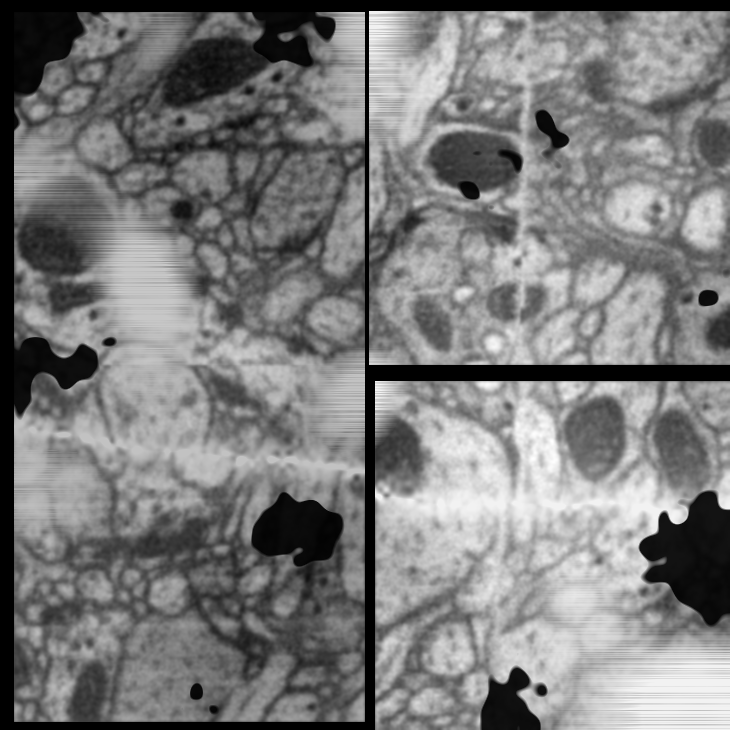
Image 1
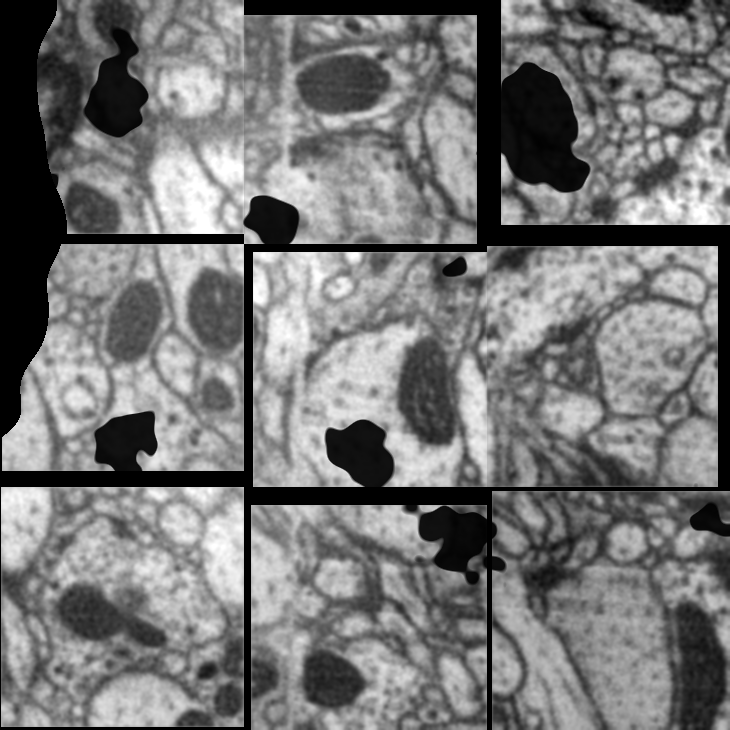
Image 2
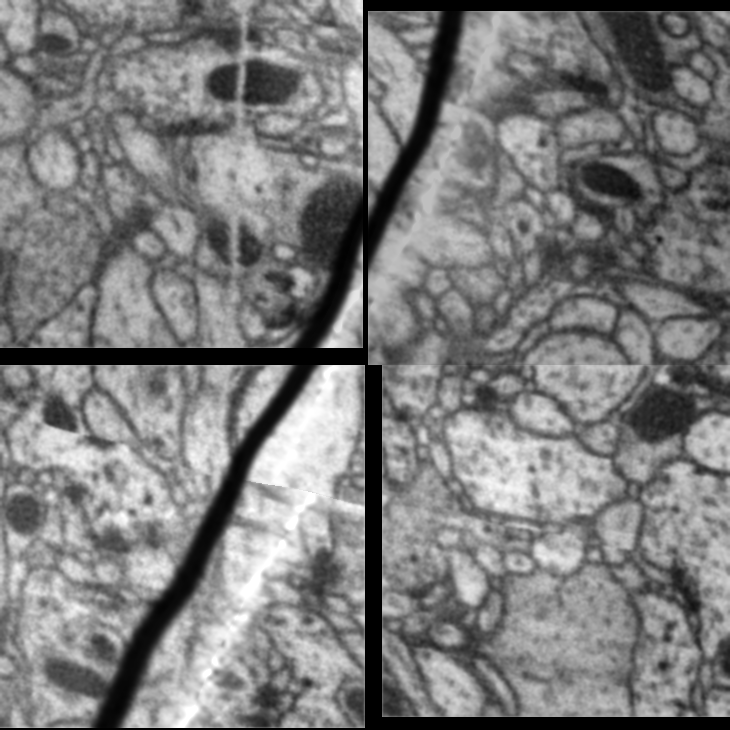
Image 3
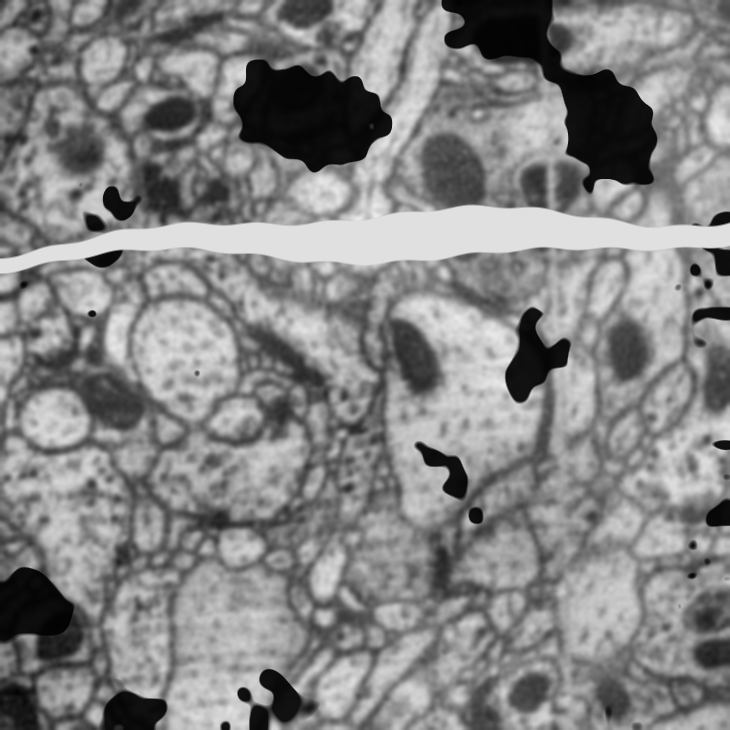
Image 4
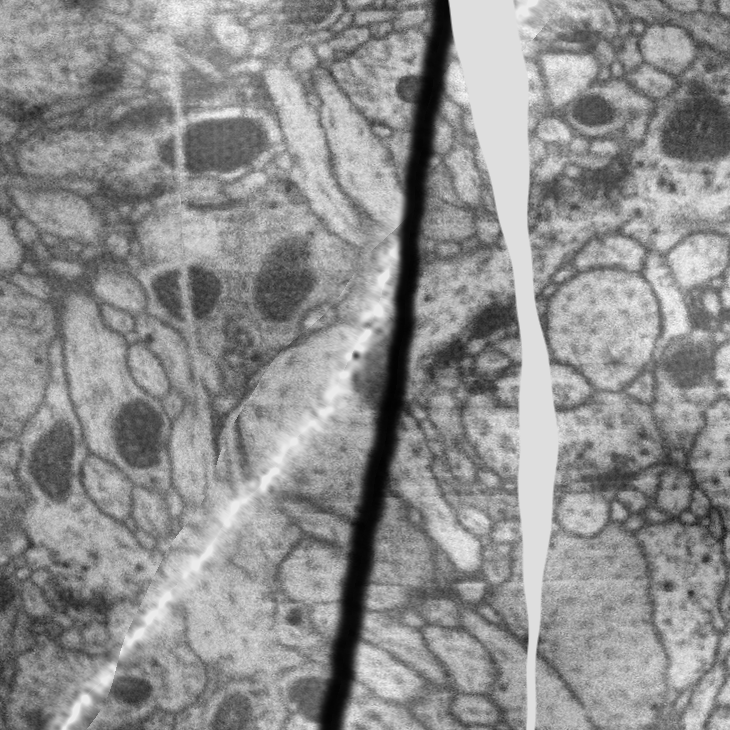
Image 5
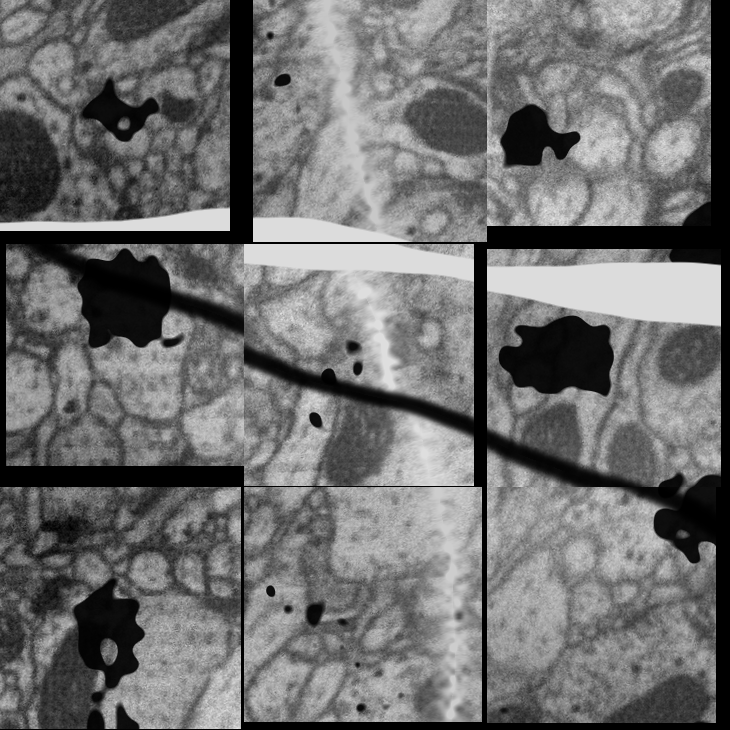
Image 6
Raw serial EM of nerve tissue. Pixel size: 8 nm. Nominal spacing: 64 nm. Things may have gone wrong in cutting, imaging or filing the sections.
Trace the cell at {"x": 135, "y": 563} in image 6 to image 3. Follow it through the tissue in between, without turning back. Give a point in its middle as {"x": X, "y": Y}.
{"x": 559, "y": 552}

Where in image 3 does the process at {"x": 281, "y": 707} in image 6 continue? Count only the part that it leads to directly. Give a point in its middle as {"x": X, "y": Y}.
{"x": 459, "y": 693}

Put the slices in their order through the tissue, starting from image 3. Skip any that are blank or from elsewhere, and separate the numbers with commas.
3, 4, 5, 1, 2, 6

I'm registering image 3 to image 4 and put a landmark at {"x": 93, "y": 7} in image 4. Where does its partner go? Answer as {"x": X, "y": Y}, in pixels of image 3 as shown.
{"x": 686, "y": 79}

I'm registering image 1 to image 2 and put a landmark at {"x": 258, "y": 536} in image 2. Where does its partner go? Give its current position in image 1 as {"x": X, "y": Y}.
{"x": 534, "y": 618}

